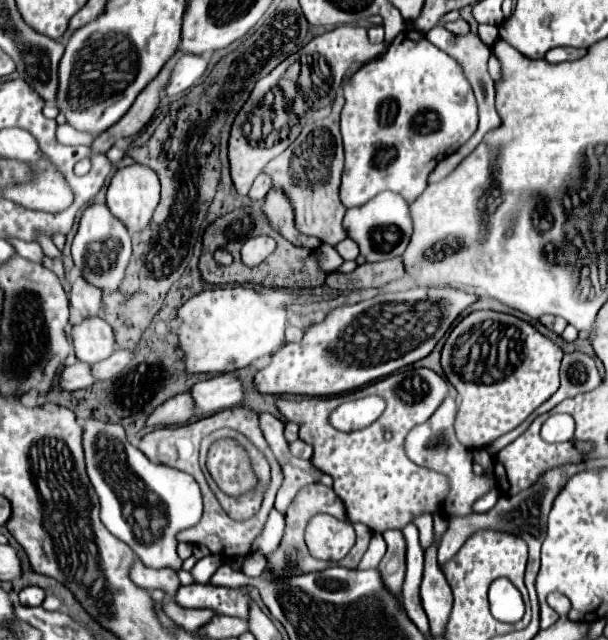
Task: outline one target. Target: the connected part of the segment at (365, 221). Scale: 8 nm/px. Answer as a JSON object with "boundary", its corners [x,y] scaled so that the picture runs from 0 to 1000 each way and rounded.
{"boundary":[[[640,298],[623,302],[620,308],[613,308],[607,317],[594,323],[571,327],[564,352],[567,352],[571,370],[590,383],[590,392],[604,411],[656,402],[666,392],[673,370],[679,364],[669,314],[663,314],[663,308],[653,308],[650,302],[640,302]]]}

